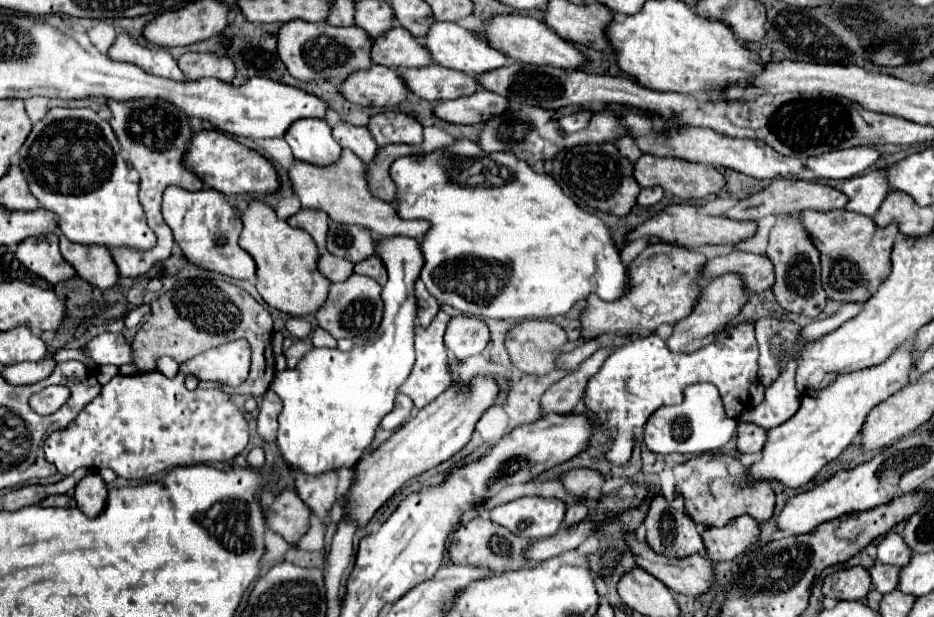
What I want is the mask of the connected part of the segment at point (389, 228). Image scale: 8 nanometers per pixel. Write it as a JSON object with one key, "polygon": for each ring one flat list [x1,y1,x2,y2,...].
{"polygon":[[349,149,343,151,339,165,335,167,313,167,297,161,295,167,289,169,293,189,301,199,303,209,321,209,337,223,355,223,367,227,375,235,407,235,413,239,423,239,429,231,429,221,405,221,397,215,393,203,385,203,377,199,367,185,367,165,355,157]]}

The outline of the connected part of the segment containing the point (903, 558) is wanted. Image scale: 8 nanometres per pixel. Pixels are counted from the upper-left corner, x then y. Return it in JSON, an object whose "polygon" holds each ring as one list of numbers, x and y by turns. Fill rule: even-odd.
{"polygon":[[887,533,879,543,877,543,877,561,903,567,911,559,911,549,907,549,905,541,897,533]]}

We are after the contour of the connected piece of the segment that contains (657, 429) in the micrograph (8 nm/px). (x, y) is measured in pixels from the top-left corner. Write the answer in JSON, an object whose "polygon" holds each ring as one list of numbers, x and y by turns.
{"polygon":[[699,383,691,385,691,389,695,389,695,395,687,395,679,405,657,409,649,417,645,425,645,445,653,453,709,453,725,447,735,435,739,421,727,417,715,385]]}

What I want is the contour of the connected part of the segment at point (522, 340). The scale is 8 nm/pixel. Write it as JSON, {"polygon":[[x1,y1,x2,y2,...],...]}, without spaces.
{"polygon":[[525,321,507,333,505,347,513,365,531,375,547,375,557,369,559,351,567,333,553,321]]}

